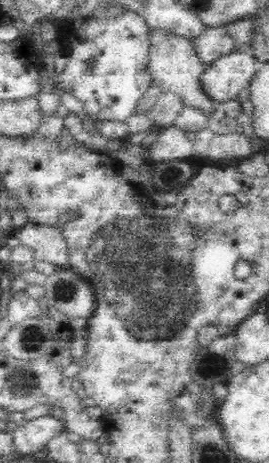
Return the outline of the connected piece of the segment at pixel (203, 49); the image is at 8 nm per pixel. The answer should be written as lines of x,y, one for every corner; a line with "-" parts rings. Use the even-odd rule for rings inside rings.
201,24
201,30
192,37
199,58
211,62
215,58
238,49
236,39
227,25

